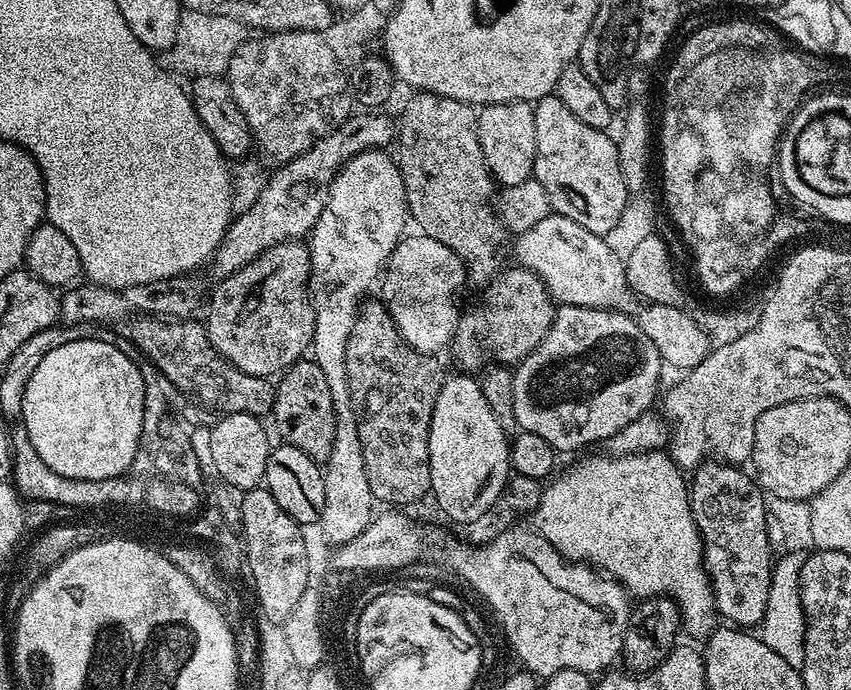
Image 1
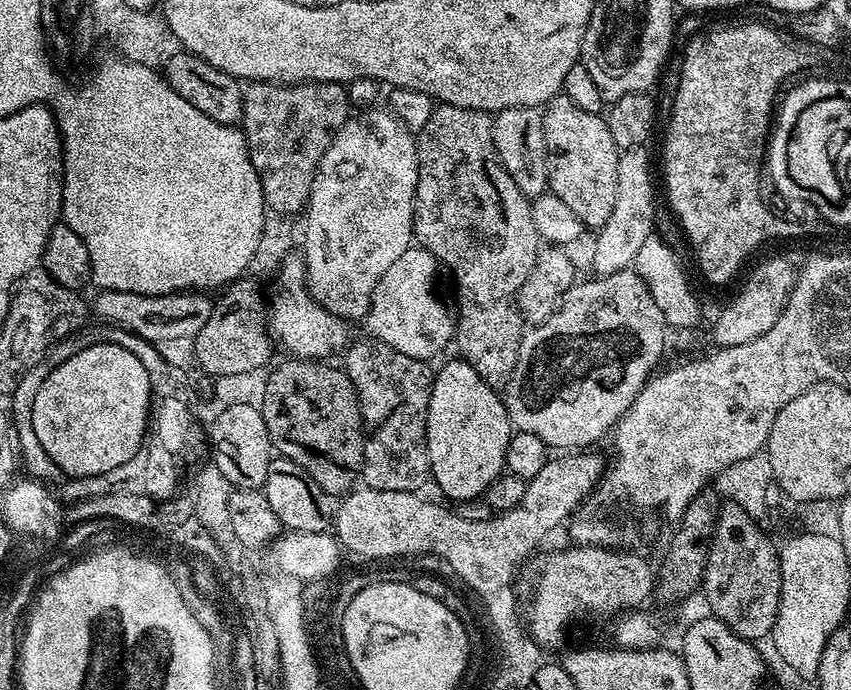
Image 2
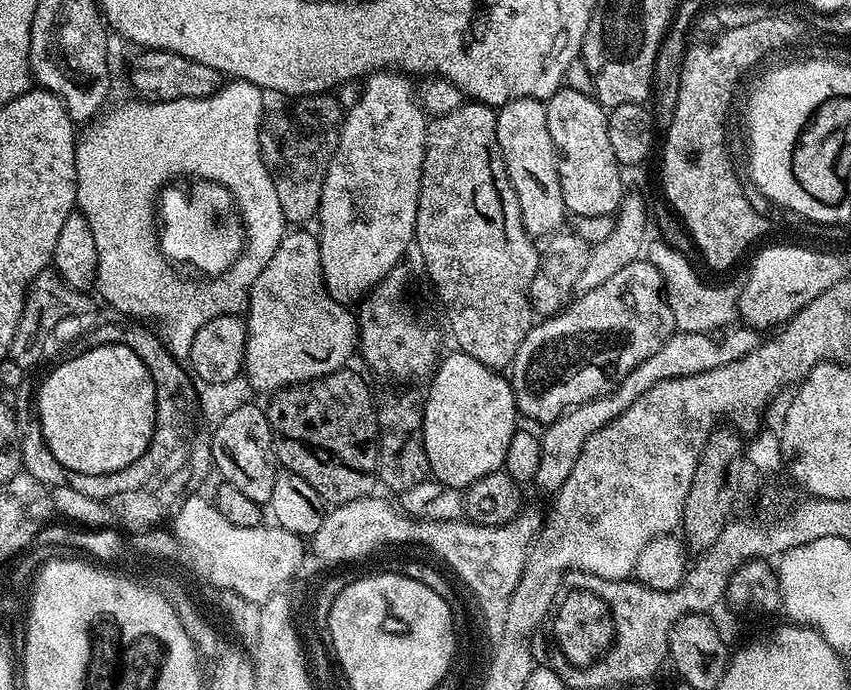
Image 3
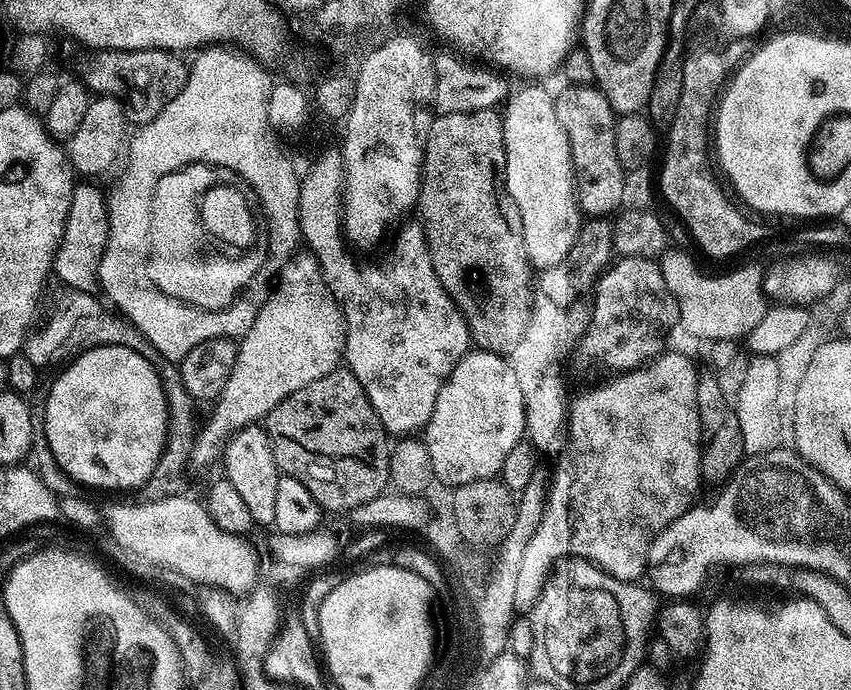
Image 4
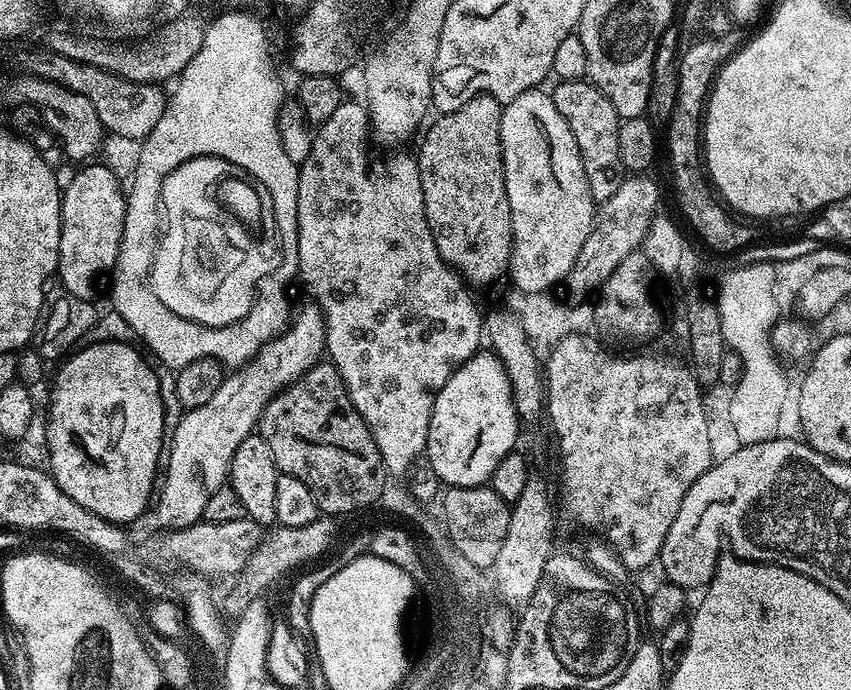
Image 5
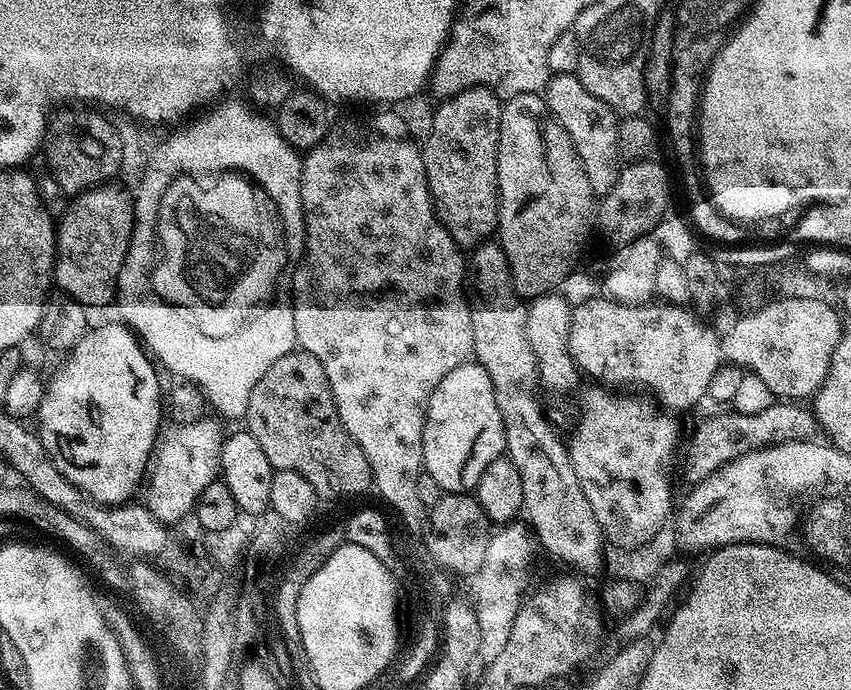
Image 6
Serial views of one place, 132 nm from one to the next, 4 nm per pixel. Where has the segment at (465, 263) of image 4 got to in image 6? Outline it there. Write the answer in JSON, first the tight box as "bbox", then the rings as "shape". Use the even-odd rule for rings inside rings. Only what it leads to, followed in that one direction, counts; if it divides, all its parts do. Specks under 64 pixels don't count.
{"bbox":[422,88,502,250],"shape":[[[467,88],[458,94],[441,99],[436,108],[436,113],[432,116],[432,133],[428,136],[428,141],[423,141],[422,151],[424,154],[424,165],[428,175],[428,189],[432,195],[432,202],[436,205],[436,217],[443,222],[444,229],[450,234],[452,241],[461,249],[471,250],[477,244],[489,239],[498,228],[498,193],[496,191],[496,143],[500,137],[500,109],[502,100],[497,93],[490,88]]]}

